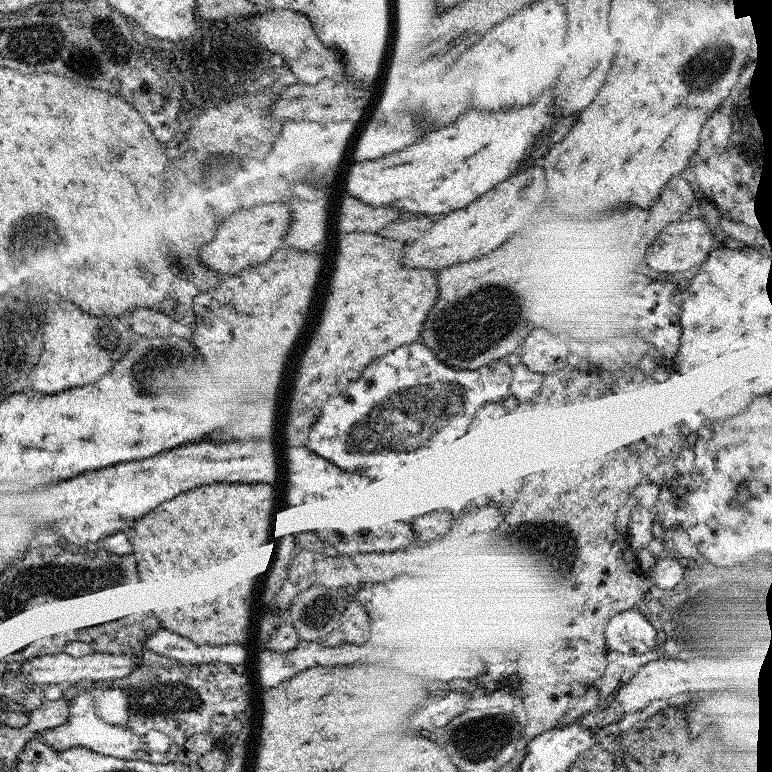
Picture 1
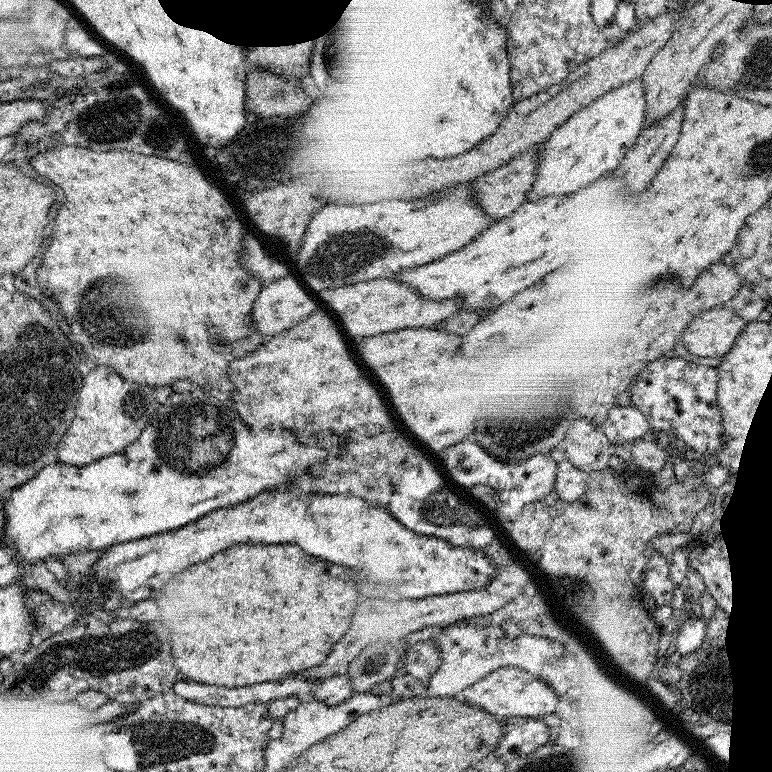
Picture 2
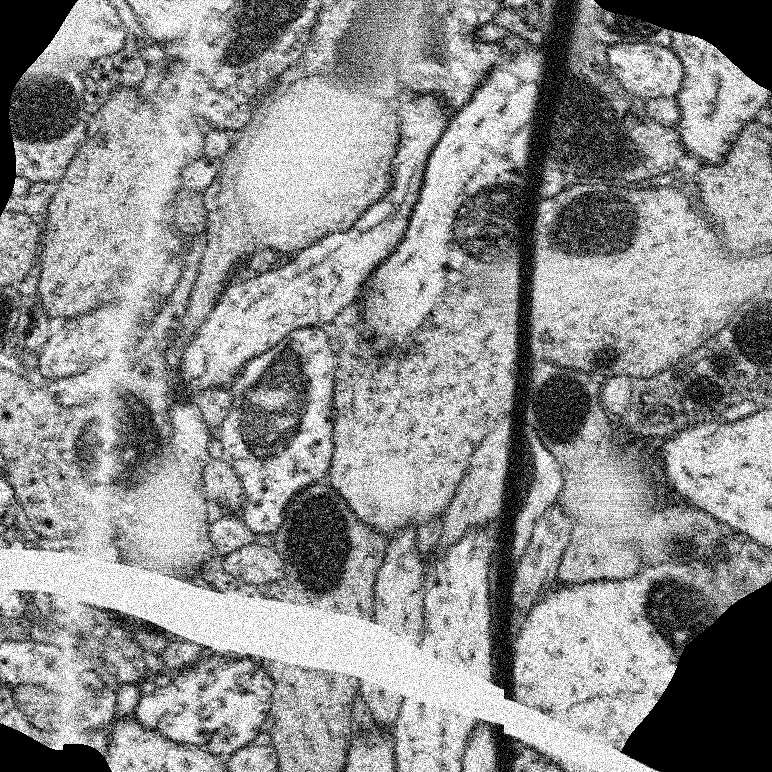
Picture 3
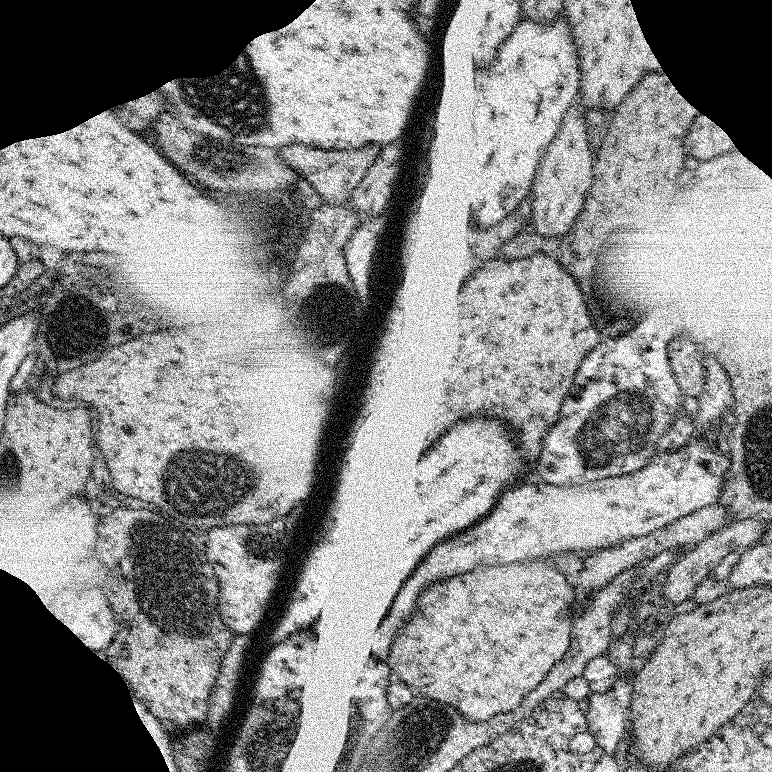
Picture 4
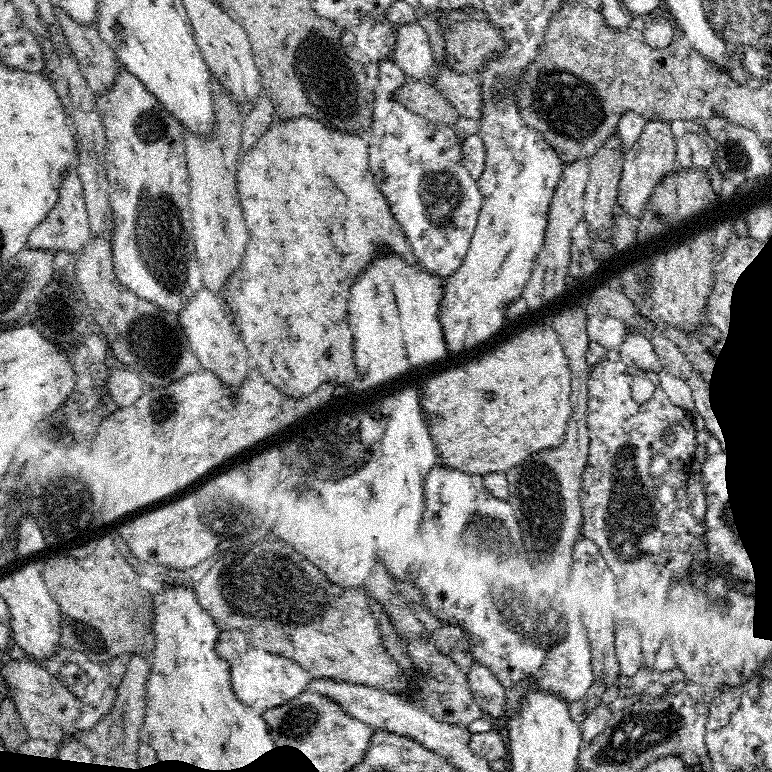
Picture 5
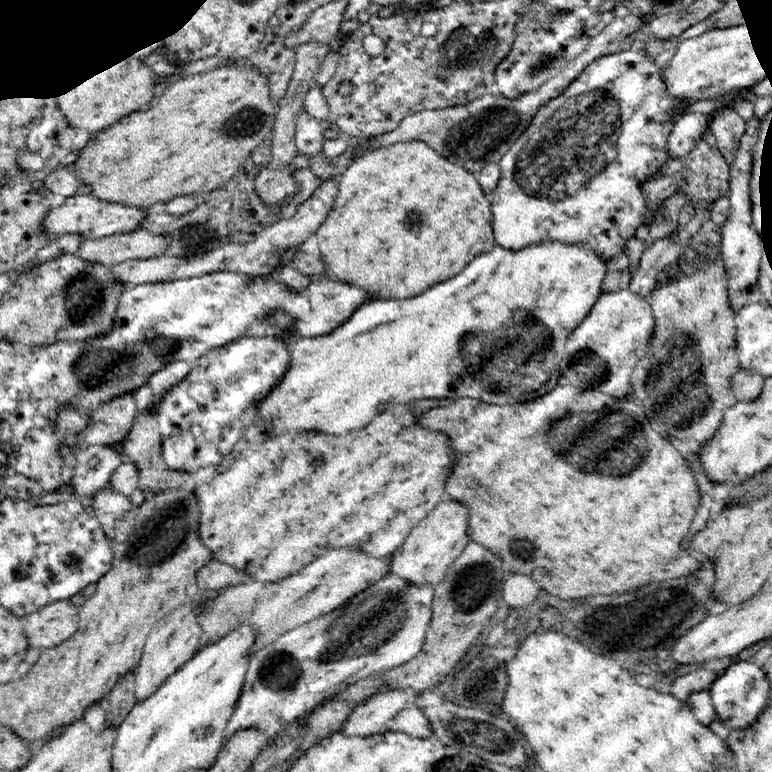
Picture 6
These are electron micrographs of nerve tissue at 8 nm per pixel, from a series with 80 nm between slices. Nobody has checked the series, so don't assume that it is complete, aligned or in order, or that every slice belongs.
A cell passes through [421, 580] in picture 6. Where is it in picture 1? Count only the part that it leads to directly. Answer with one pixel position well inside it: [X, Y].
[250, 237]

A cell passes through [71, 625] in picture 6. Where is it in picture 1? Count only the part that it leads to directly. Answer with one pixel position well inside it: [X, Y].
[687, 244]

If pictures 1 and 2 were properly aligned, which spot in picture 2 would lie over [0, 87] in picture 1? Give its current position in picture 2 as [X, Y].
[74, 160]

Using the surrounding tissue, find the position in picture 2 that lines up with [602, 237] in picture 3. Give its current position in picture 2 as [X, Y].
[125, 302]

